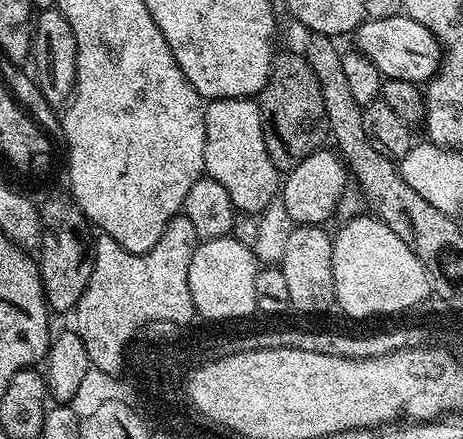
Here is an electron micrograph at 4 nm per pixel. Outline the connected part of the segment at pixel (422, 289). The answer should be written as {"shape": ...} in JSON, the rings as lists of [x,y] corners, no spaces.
{"shape":[[[376,215],[357,217],[333,237],[333,296],[336,308],[349,317],[401,313],[428,298],[429,272],[423,263]]]}

